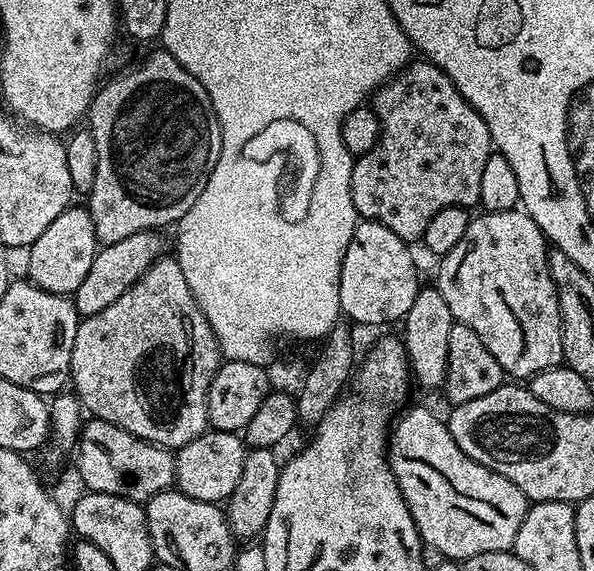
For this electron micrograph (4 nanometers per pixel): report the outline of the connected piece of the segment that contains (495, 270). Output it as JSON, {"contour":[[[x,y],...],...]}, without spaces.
{"contour":[[[522,208],[502,212],[480,212],[468,223],[462,240],[439,259],[440,271],[434,285],[442,292],[442,300],[450,304],[453,319],[478,332],[478,340],[490,348],[490,356],[498,360],[505,375],[516,380],[529,380],[544,369],[554,368],[564,362],[562,348],[562,320],[558,308],[558,292],[548,267],[549,243]]]}

